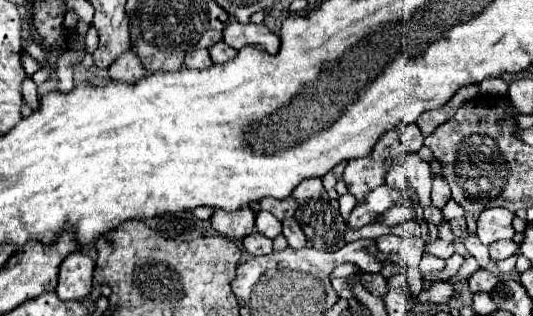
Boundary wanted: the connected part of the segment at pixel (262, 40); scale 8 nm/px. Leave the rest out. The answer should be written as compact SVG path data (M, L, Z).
M229 22L223 32L225 44L239 50L247 44L259 44L269 54L275 54L279 50L279 36L275 36L265 24L237 24Z

